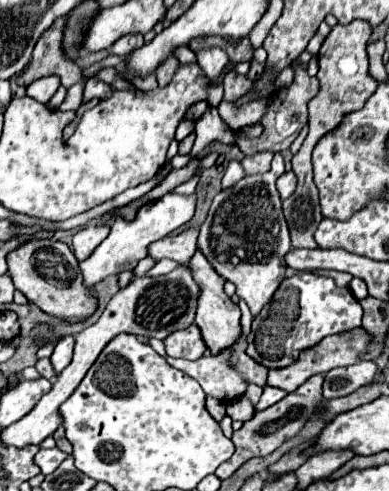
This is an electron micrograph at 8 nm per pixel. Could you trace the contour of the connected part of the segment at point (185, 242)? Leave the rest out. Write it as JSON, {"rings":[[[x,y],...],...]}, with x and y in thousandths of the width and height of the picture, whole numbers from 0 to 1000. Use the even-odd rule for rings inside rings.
{"rings":[[[488,462],[458,479],[432,479],[380,503],[380,519],[406,527],[442,527],[463,540],[483,536],[494,519],[504,515],[504,487],[509,487],[509,466]]]}

